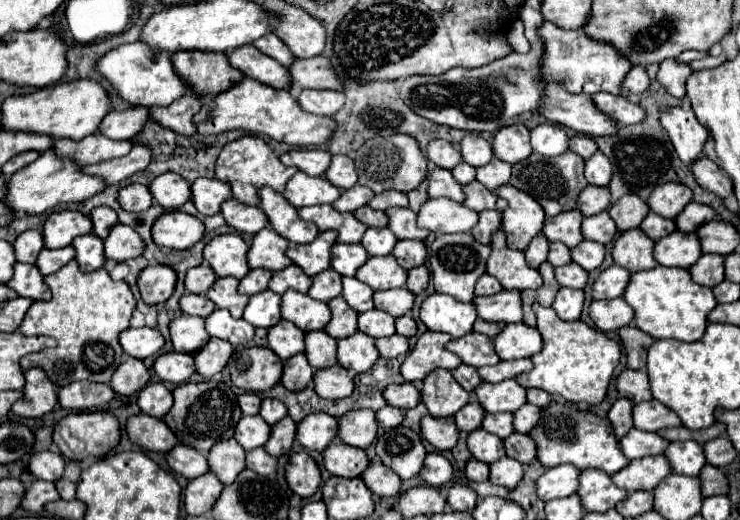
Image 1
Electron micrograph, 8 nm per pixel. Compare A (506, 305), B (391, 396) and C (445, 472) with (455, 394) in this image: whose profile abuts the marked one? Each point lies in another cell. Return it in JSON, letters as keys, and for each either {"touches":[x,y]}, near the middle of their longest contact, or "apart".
{"A":"apart","B":{"touches":[420,393]},"C":"apart"}

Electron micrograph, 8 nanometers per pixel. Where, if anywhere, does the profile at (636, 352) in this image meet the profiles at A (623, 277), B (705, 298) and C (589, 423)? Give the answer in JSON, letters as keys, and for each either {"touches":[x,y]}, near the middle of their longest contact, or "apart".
{"A":"apart","B":{"touches":[644,331]},"C":"apart"}

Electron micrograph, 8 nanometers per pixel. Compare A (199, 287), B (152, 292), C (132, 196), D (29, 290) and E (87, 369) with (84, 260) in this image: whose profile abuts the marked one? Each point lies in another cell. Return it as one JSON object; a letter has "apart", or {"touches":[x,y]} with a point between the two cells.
{"A":"apart","B":"apart","C":"apart","D":"apart","E":{"touches":[86,271]}}

